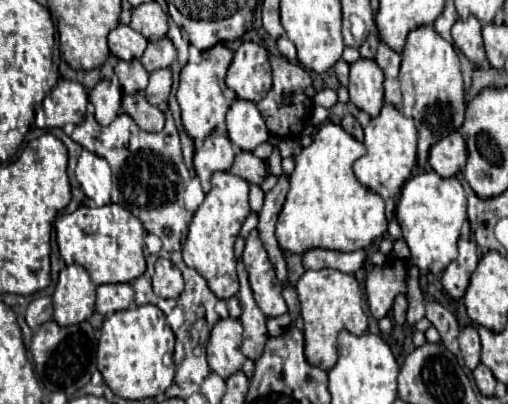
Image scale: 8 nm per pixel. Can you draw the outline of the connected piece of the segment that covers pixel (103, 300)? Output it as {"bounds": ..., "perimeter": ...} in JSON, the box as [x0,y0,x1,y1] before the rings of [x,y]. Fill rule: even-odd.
{"bounds":[96,283,134,317],"perimeter":[[[114,283],[114,285],[98,285],[96,289],[96,311],[104,317],[128,309],[134,301],[134,289],[130,283]]]}

